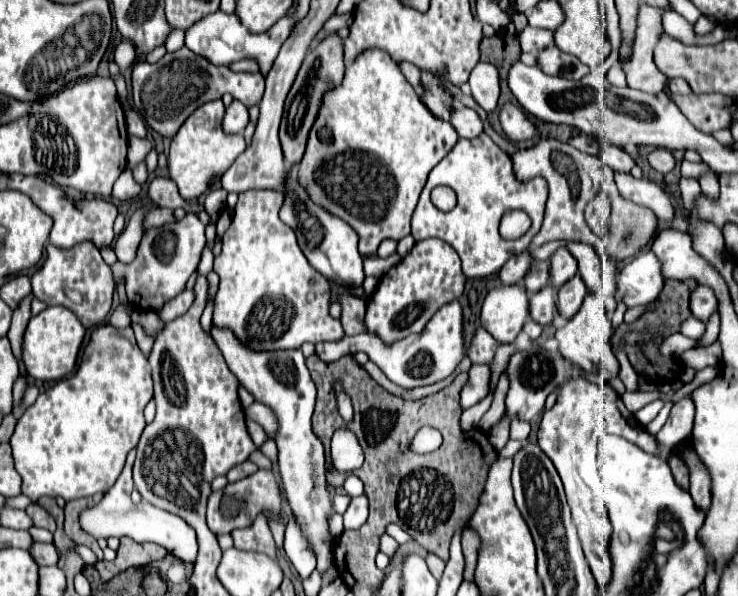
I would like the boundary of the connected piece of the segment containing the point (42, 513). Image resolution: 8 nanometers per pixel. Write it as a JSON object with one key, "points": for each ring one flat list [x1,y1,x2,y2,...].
{"points":[[32,503,32,505,28,505,26,507,26,513,28,513,28,517,32,517,32,523,34,523,34,527,42,527,42,529,48,529,48,531,56,531,56,521,54,521,54,517,46,511,46,509,42,509,38,503]]}

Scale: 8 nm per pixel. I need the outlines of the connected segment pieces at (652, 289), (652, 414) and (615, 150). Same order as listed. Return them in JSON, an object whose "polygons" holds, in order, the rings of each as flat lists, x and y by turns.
{"polygons":[[[646,251,618,271,616,301,624,301,626,307,648,305,660,295,662,287,664,277,660,273,660,261,652,251]],[[656,399,652,403,648,403,645,407,642,407,638,413,636,413,636,420,640,425,648,425,664,407,665,402,662,399]],[[608,145,608,147,600,147,600,159,614,171,620,171,620,173,628,173,632,167,634,167,634,161,630,159,630,155,620,149,620,147,614,147,614,145]]]}

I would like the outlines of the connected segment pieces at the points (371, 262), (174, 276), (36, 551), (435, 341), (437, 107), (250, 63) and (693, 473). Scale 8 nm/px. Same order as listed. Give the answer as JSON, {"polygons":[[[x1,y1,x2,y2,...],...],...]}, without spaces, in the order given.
{"polygons":[[[394,253,388,259,380,259,378,255,372,257,364,257,364,273,366,277,382,277,382,273,386,273,390,267,394,267,400,261,400,257]],[[186,213,180,221,168,223,168,225,162,225,158,229,150,229,148,233,144,233,134,263,124,265,116,261,112,265,112,271,114,271,116,281,124,277,126,295,136,307,158,311,168,299,184,291,186,281,198,267,204,245,206,245,204,225,200,223,196,215]],[[34,543,32,549,28,551,38,565,56,565,58,563,58,551,52,543]],[[452,301,452,303,444,305,444,309,438,309,434,313,432,321,428,321,428,325,424,327,422,333,410,335,392,345,384,345,376,335,362,333,362,335,358,335,358,351,364,351,370,357,370,361,374,361,392,383,396,383,404,389,414,389,414,387,432,385,436,381,442,381,442,379,446,379,446,375,450,375,456,369,460,359,466,355,464,341,462,341,460,303]],[[424,73,422,83,424,83,424,103,432,109,432,113,436,117,444,117,448,113,448,109,452,109,454,99,440,87,442,85,440,79]],[[240,59,240,61,234,61,229,67,236,72,244,71,255,73,259,71,258,61,256,61,256,59]],[[690,449,684,457,688,469,690,469,690,495,696,503,698,509,708,509,710,507,710,473,704,467,704,463,698,459,696,451]]]}

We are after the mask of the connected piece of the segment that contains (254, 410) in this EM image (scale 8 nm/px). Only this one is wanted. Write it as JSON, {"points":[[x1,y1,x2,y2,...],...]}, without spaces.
{"points":[[254,403,254,405,250,405,250,407,246,409,246,415,248,415,252,421,260,423,260,425,264,427,264,431,266,431,270,437,274,437,278,425,276,425,276,417,274,417,274,413,272,413,266,405]]}

